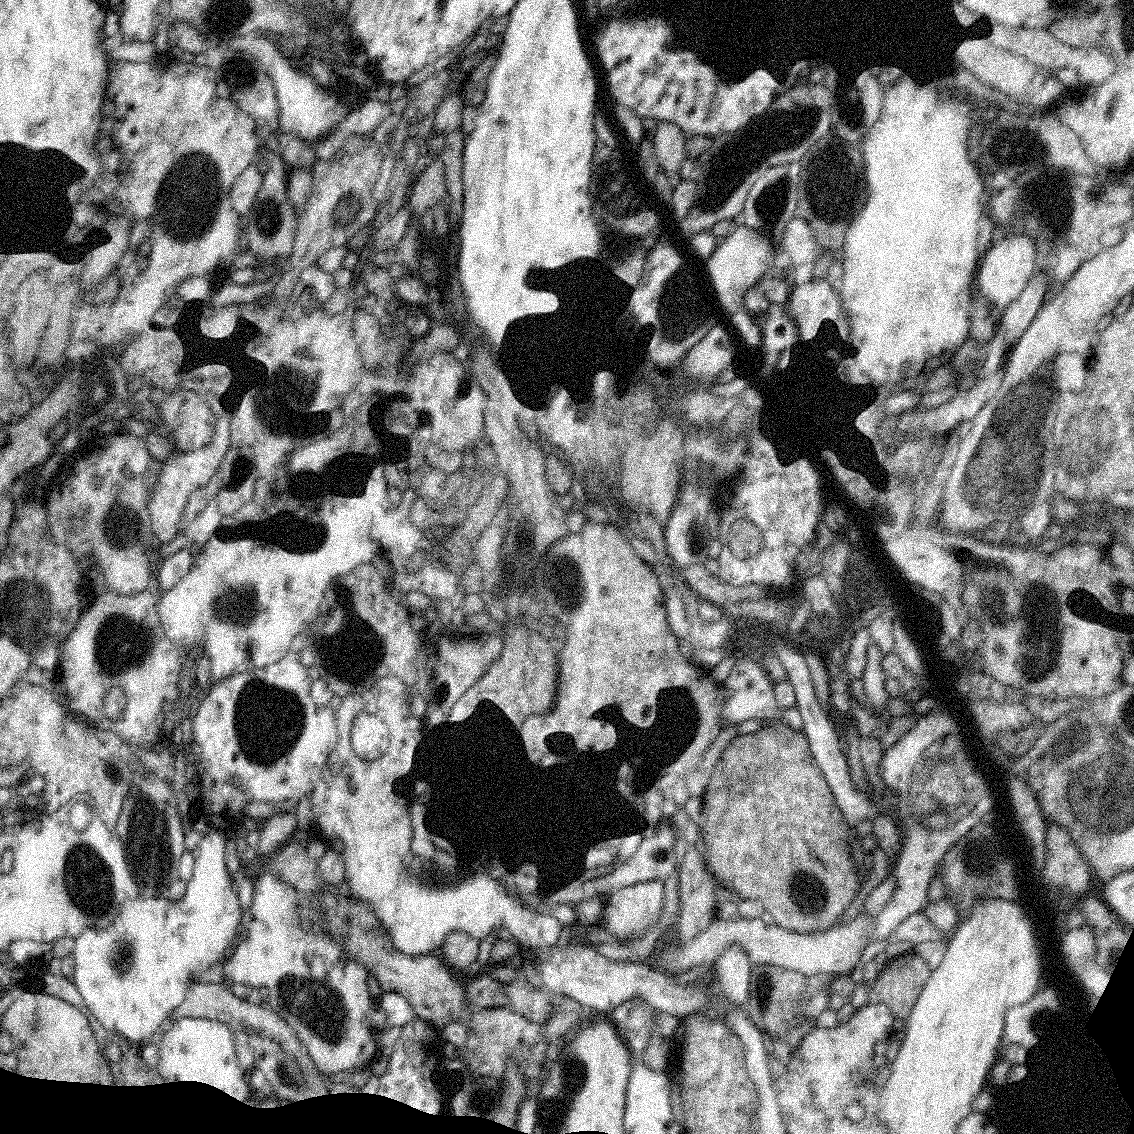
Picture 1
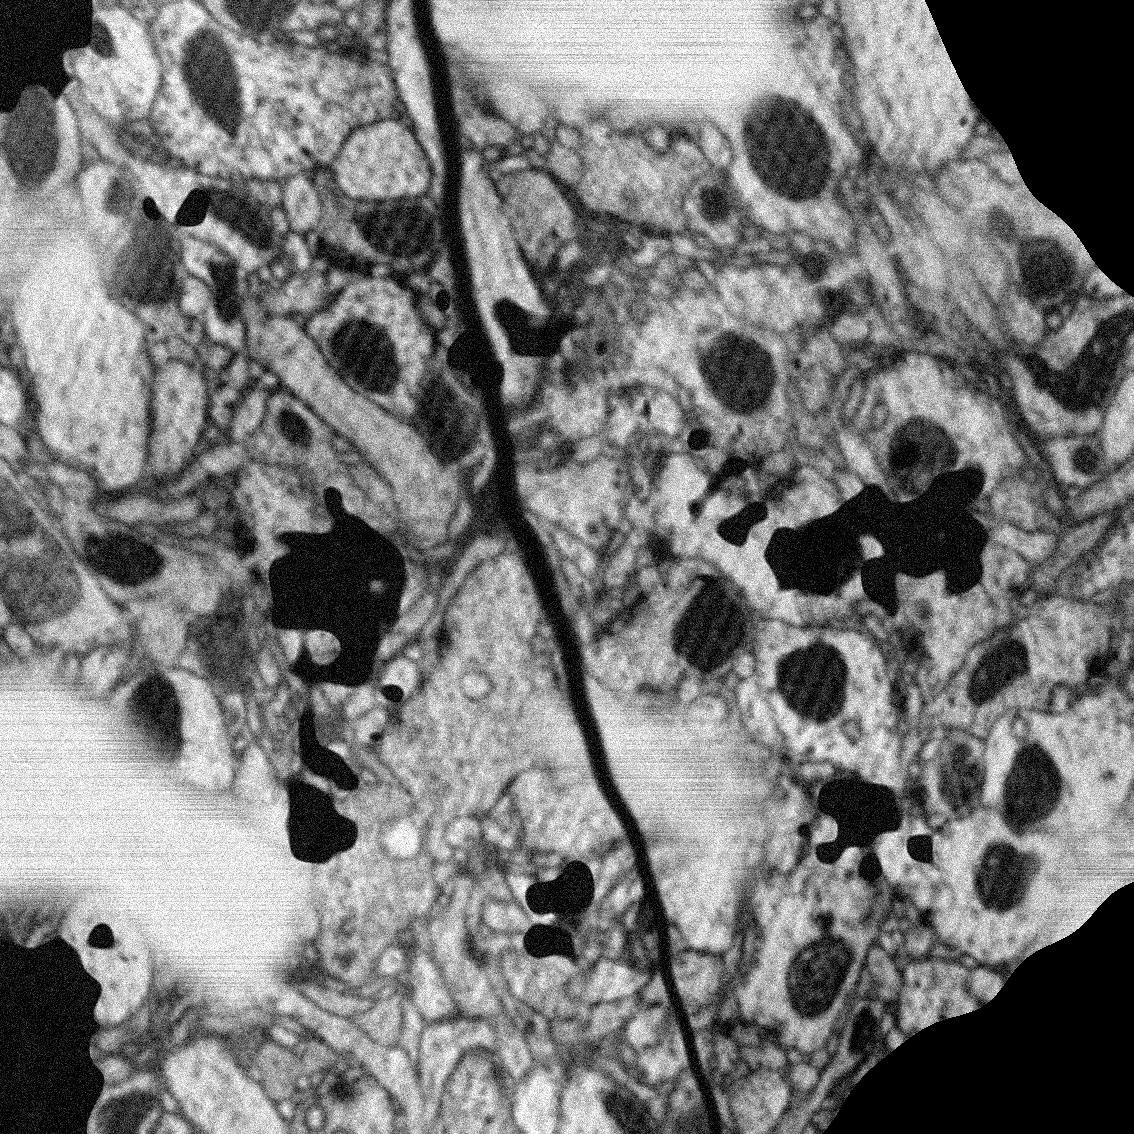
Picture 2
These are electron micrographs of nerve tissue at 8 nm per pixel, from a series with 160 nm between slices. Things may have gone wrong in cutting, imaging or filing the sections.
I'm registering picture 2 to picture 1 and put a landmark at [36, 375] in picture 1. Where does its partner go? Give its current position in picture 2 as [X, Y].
[972, 290]

